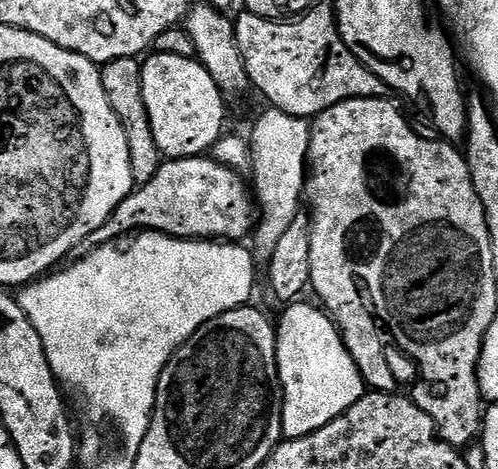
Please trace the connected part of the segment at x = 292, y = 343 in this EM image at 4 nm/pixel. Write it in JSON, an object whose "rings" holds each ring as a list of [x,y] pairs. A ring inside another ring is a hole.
{"rings":[[[295,302],[276,320],[276,362],[278,363],[278,382],[282,385],[282,435],[285,439],[304,438],[344,414],[367,391],[368,385],[362,379],[360,370],[346,349],[338,325],[321,307],[313,308],[307,302]]]}

